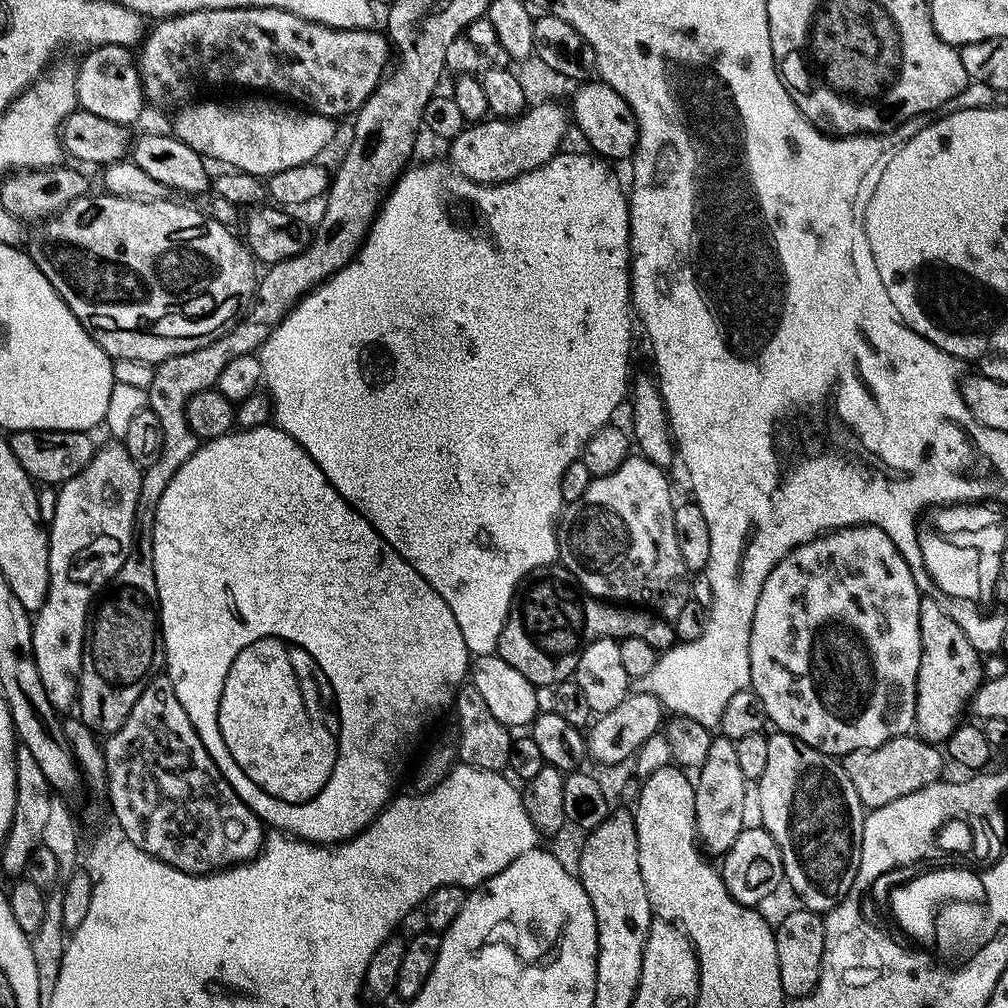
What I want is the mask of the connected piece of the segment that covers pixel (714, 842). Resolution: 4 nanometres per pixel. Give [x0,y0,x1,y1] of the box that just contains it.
[695,736,745,856]

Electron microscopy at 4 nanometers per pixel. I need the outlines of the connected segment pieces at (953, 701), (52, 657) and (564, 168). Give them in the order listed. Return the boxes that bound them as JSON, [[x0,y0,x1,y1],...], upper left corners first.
[[916,598,986,745],[32,442,144,714],[258,154,634,657]]

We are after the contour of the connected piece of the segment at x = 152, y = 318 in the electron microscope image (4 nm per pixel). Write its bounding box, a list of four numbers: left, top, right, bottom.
[26,194,258,366]

